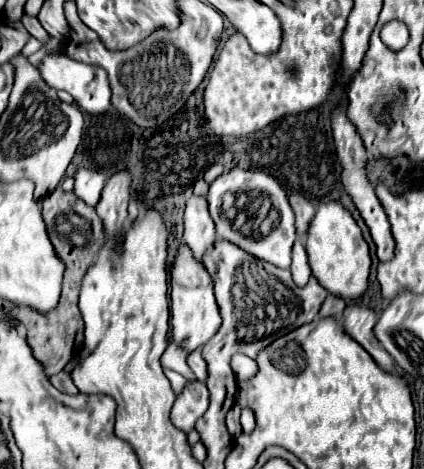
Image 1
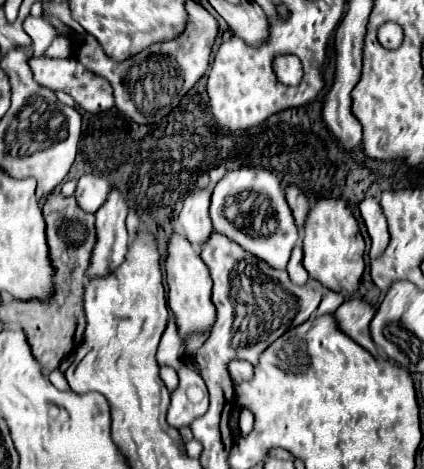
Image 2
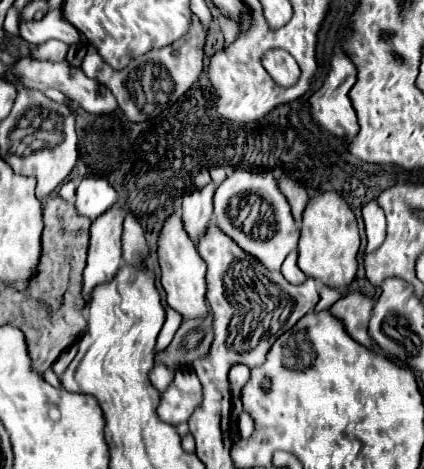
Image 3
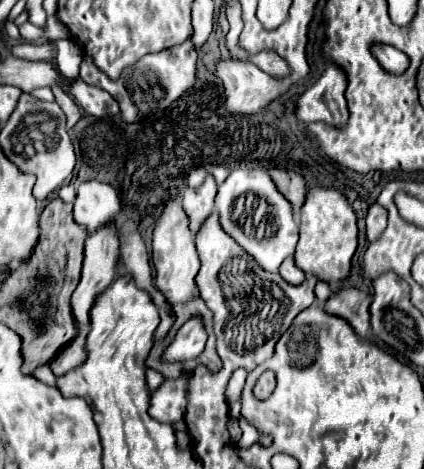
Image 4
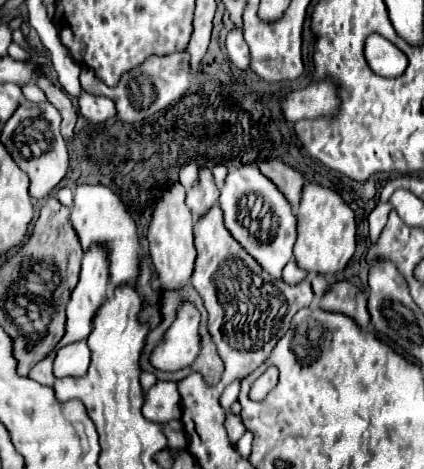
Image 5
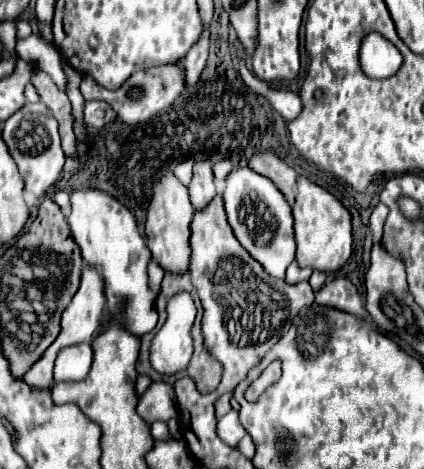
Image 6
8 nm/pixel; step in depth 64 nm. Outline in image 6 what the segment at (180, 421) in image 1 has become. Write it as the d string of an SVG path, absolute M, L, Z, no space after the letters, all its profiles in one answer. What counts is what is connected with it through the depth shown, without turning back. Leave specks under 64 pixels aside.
M152 382L152 386L140 396L136 410L150 424L156 420L168 422L170 418L178 416L174 388L166 382Z

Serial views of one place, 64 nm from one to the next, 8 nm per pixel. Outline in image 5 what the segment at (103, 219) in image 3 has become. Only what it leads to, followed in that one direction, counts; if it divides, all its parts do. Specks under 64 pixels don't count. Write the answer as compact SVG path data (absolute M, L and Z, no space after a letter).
M92 244L92 248L88 248L88 252L84 252L84 260L82 260L82 272L80 272L80 282L74 288L68 308L66 308L66 336L60 340L60 344L70 344L70 342L78 342L78 340L86 340L90 330L92 330L92 318L96 314L96 310L102 306L102 302L108 298L108 288L110 286L110 272L108 272L108 252L102 244Z

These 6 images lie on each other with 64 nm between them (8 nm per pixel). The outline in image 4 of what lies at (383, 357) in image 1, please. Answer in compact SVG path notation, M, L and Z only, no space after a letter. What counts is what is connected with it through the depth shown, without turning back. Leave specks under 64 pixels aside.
M342 288L340 292L332 294L324 310L328 314L342 316L362 340L368 340L370 338L370 310L368 310L370 304L372 304L372 294L362 292L358 288Z

